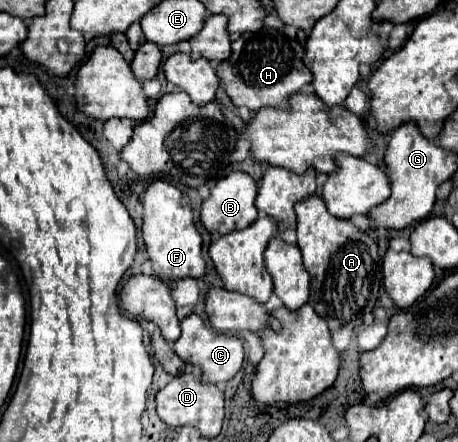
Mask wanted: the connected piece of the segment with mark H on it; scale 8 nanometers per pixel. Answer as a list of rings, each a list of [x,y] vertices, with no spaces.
[[[263,28],[257,34],[241,34],[233,42],[231,58],[217,66],[217,74],[235,106],[247,106],[253,112],[265,106],[287,110],[289,96],[313,82],[313,74],[303,64],[303,56],[305,48],[295,38],[295,32]]]

